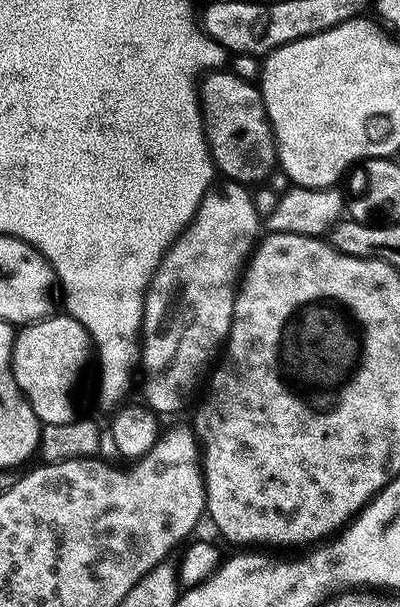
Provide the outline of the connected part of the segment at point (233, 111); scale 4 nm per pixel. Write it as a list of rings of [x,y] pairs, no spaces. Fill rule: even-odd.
[[[213,71],[200,82],[200,109],[204,113],[204,130],[208,136],[208,150],[212,152],[212,162],[216,164],[221,178],[237,181],[245,187],[256,187],[272,172],[278,169],[276,136],[266,111],[264,97],[255,84],[243,81],[236,73]]]

